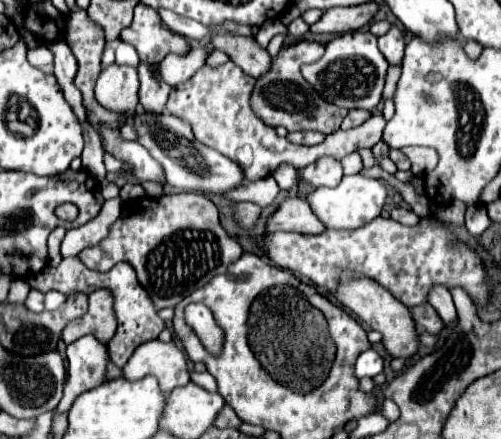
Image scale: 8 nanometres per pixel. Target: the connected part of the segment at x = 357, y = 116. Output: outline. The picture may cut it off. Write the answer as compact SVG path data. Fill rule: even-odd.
M350 110L348 116L346 116L344 122L342 122L342 130L356 128L356 126L360 126L362 122L366 122L370 116L372 116L372 112L368 112L368 110Z

